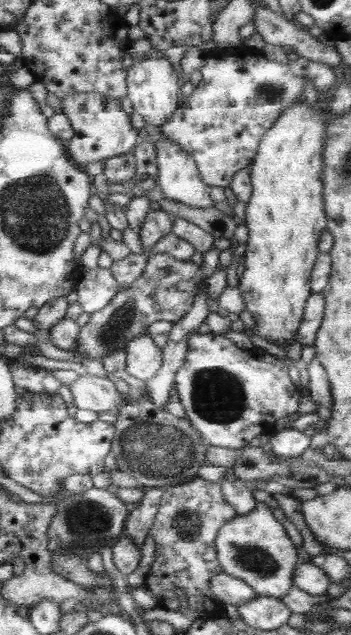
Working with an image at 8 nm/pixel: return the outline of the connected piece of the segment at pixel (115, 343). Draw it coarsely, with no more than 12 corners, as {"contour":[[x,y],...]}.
{"contour":[[165,253],[84,324],[76,355],[102,360],[183,321],[202,265]]}

